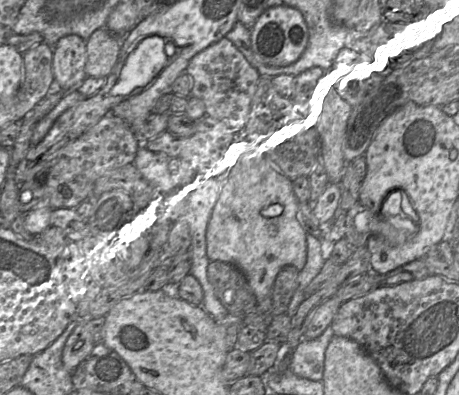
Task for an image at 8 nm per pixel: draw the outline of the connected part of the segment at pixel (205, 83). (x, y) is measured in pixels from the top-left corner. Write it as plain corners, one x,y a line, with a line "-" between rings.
222,38
198,53
189,63
186,72
193,80
192,96
200,99
205,104
208,116
224,123
232,130
242,130
245,127
251,113
261,75
231,41

